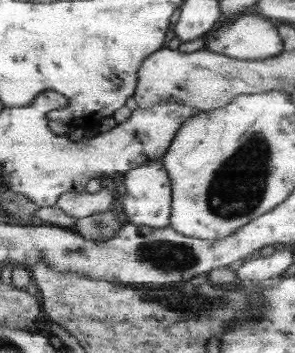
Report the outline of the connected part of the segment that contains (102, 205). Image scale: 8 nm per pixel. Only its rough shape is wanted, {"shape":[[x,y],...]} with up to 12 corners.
{"shape":[[107,189],[66,192],[57,206],[76,219],[112,208]]}

